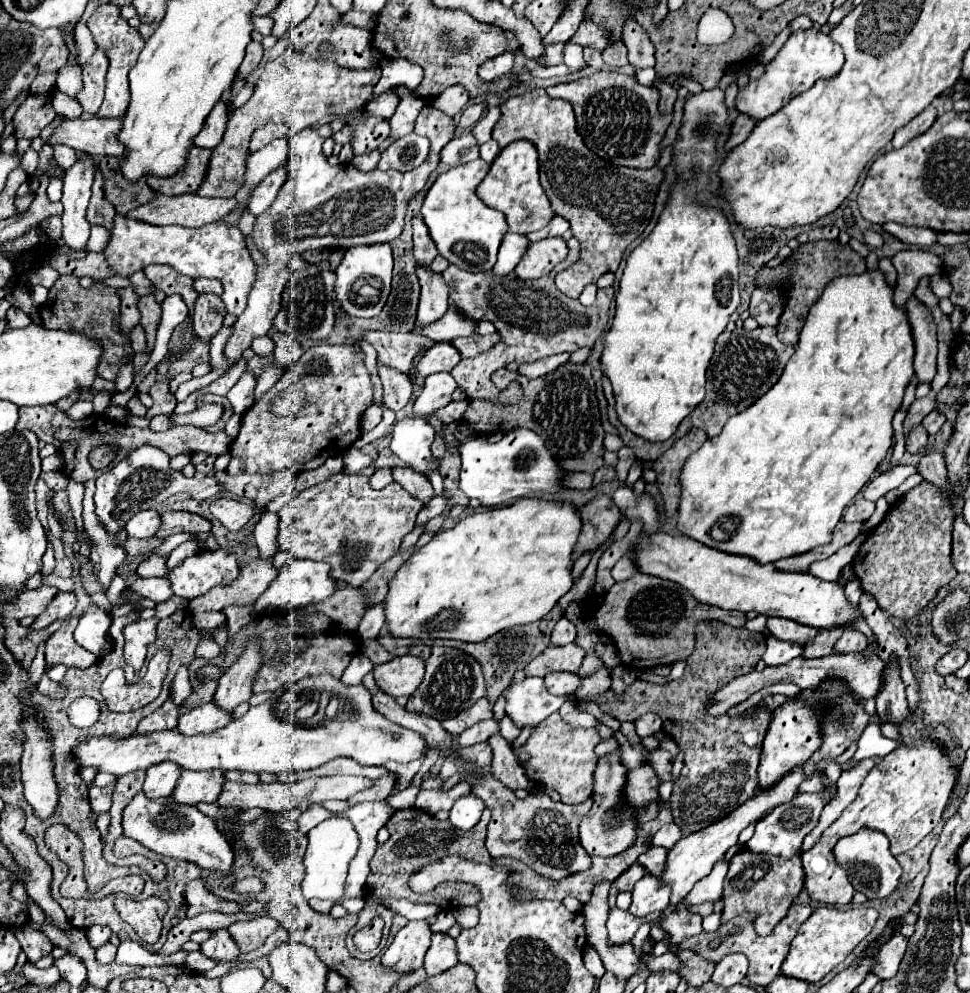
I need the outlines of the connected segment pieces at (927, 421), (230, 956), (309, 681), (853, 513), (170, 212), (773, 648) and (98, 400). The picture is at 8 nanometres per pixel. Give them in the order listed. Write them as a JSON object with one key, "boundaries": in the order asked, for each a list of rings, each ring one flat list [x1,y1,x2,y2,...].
{"boundaries":[[[933,410,933,412,929,412,929,414,923,418,923,428,927,430,929,436,933,436,933,434,939,432,939,428,943,426,943,422,945,422,945,416,939,414,937,410]],[[225,928,211,932,209,940,205,940,201,944,201,952,207,954,209,958,219,960,219,962,229,962,229,960,235,960,239,956,239,950,233,942,233,936]],[[329,674,309,676,291,686,299,686,295,690,329,692,339,698,349,698,349,716,339,720,325,720,319,726,297,726,283,722,275,716,277,698,285,694,285,688,281,688,273,694,273,698,269,698,259,706,249,708,245,716,229,722,225,728,219,728,215,732,185,736,177,728,173,728,153,734,133,732,123,738,103,734,81,740,73,748,71,760,77,764,77,768,93,766,97,772,109,772,115,776,123,776,135,770,147,770,149,766,155,766,165,760,171,760,187,770,219,768,219,770,245,770,255,774,261,772,281,774,281,772,299,772,299,770,317,768,339,756,355,758,359,764,365,766,383,766,389,760,411,762,417,760,421,754,425,754,423,738,417,732,397,726,385,720,381,714,377,714,371,706,371,694,363,686,345,686,341,680]],[[859,500,859,502,853,502,853,504,847,508,843,520,845,520,845,522,865,522,865,520,871,518,873,512,875,512,875,502]],[[159,194,155,200,131,210,127,216,157,226,181,224,197,228,219,218,225,218,235,206,235,198,205,198,199,194]],[[769,636,763,660,765,660,765,664,779,666,779,664,785,664,785,662,793,660,795,656,801,656,801,654,803,654,801,646,795,646,793,642,781,642,781,640]],[[98,392,94,395,92,400,93,411,95,414,104,414,106,408,110,403,111,395,108,392]]]}

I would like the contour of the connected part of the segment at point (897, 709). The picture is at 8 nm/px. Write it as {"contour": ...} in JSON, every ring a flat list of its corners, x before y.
{"contour":[[891,656,891,662,885,664,885,678,875,700,877,700,877,714,881,716,881,722,899,724,909,716,905,684,899,674,897,656]]}

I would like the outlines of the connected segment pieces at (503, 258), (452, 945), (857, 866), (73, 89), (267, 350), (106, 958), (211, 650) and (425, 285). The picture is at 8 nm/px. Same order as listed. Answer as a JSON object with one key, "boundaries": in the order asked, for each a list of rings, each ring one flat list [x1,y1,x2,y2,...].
{"boundaries":[[[505,234,503,242,501,242,501,248,499,248,499,258,497,258,497,264,493,266,491,274,493,276,511,276,515,266,519,264,519,260,523,258,523,254,527,252,529,248,529,240,521,234]],[[435,932,431,946,425,954,425,970,429,976,441,974,449,968,453,968,459,962,457,958,457,942,449,934]],[[861,828,857,834,837,840,837,846,833,850,835,850,833,852,835,862,847,872,847,878,853,884,853,888,857,892,865,894,869,900,885,898,897,888,899,876,901,876,901,866,895,860,895,856,889,852,889,840,885,838,885,834,881,834,877,830]],[[69,60,67,66,59,70,57,88,67,96,77,98,77,90,81,90,81,68,77,60]],[[261,336,261,338,255,338,251,342,251,348,255,354,259,356,269,356,273,352,273,340,269,336]],[[105,944,103,948,97,950,97,962,99,964,111,964,115,960,115,952,117,952,117,948,113,944]],[[205,638,205,640,201,641,201,644,197,647,196,650,196,657,197,658,203,658,206,660,210,660,214,657,216,657,220,652,220,647,215,642,215,640,209,640]],[[417,266,417,276,421,282,421,300,419,300,415,326,429,326,447,312,449,288,443,282,441,274,433,274,429,268]]]}

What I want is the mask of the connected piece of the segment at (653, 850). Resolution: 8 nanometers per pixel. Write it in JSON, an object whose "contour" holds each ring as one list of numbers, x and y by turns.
{"contour":[[651,846,645,854,641,854,639,862,641,862,641,866,643,866,649,874,659,876,661,870,665,870,665,858,667,858,667,852,669,852,669,850,665,850,665,848]]}

